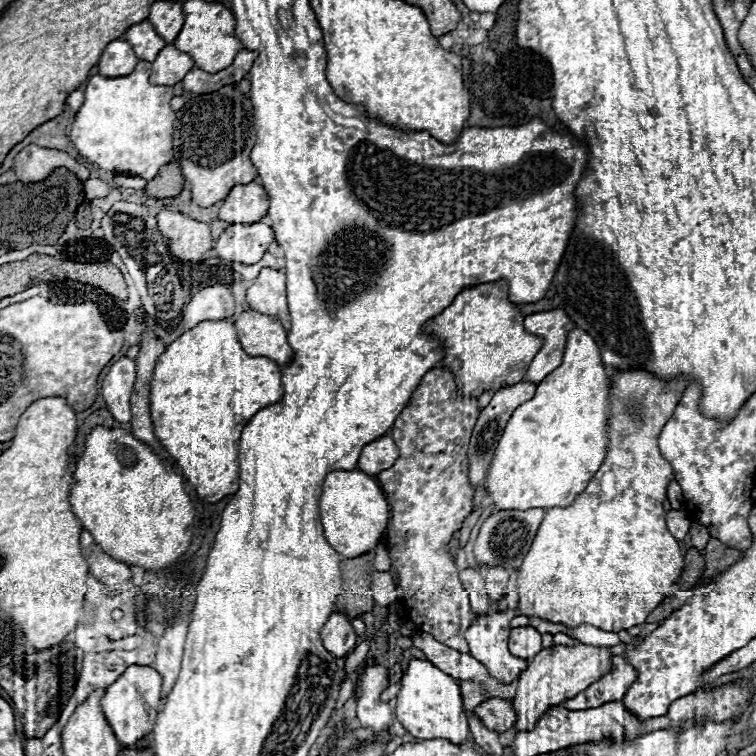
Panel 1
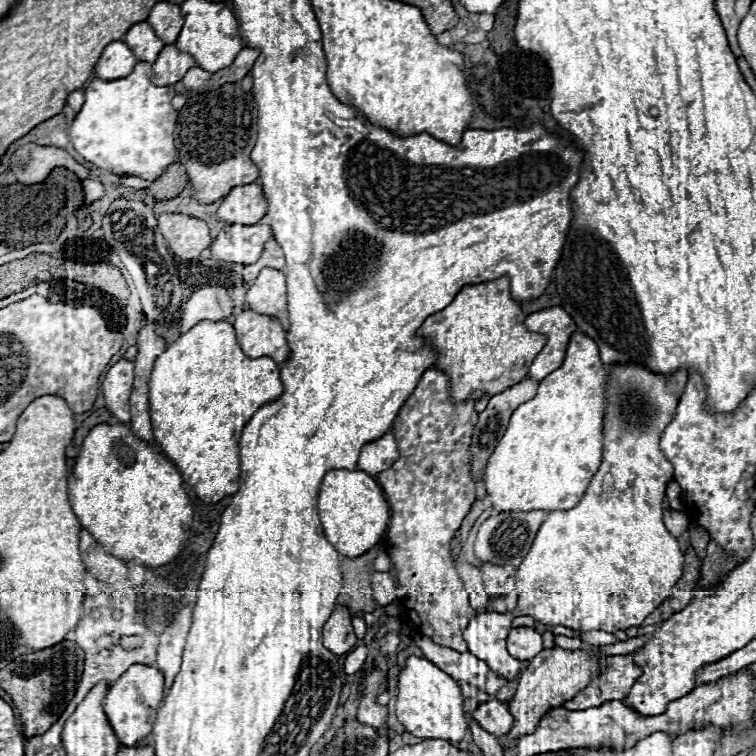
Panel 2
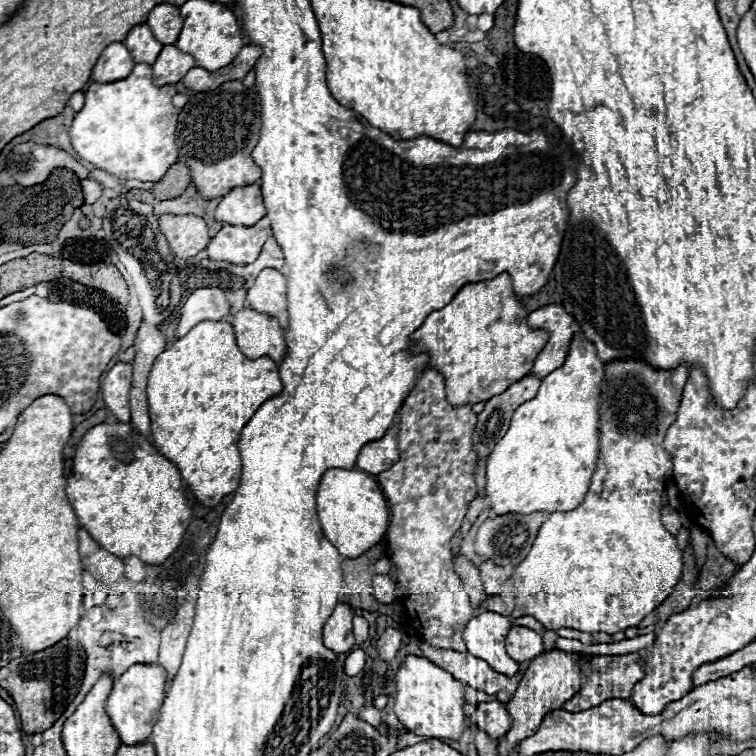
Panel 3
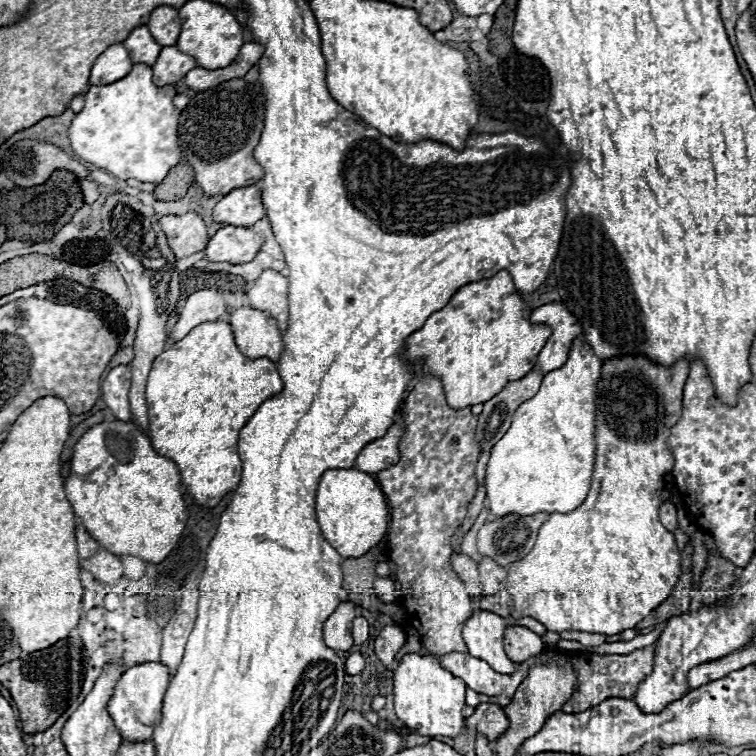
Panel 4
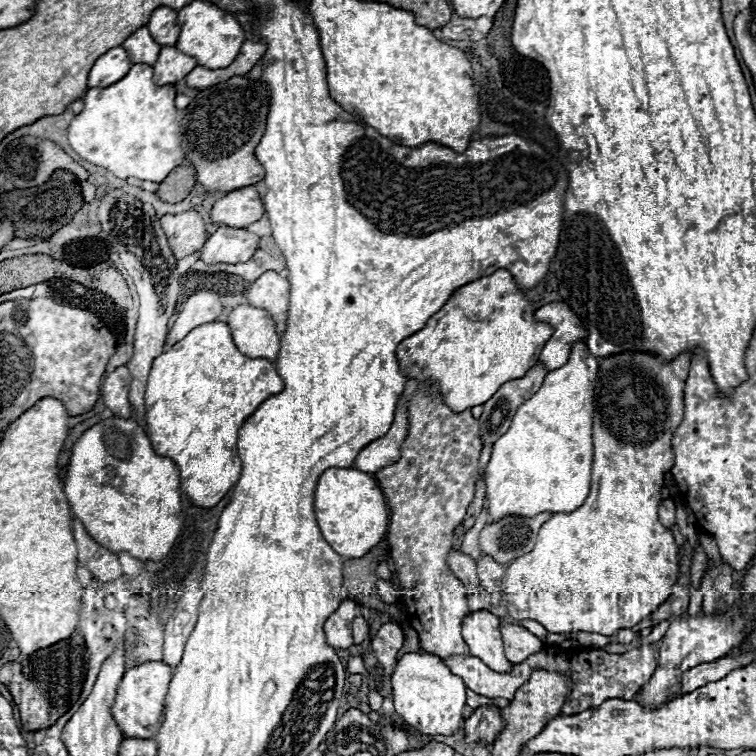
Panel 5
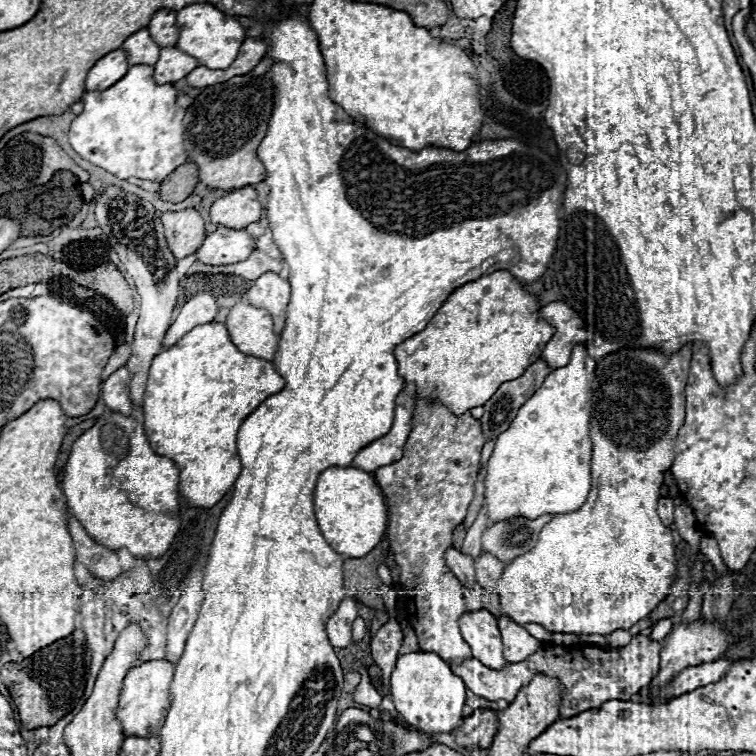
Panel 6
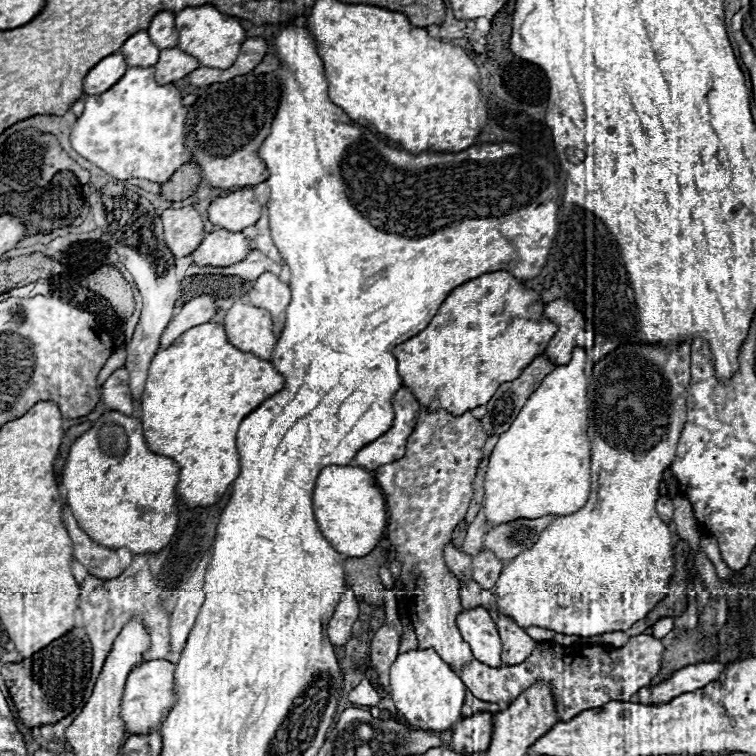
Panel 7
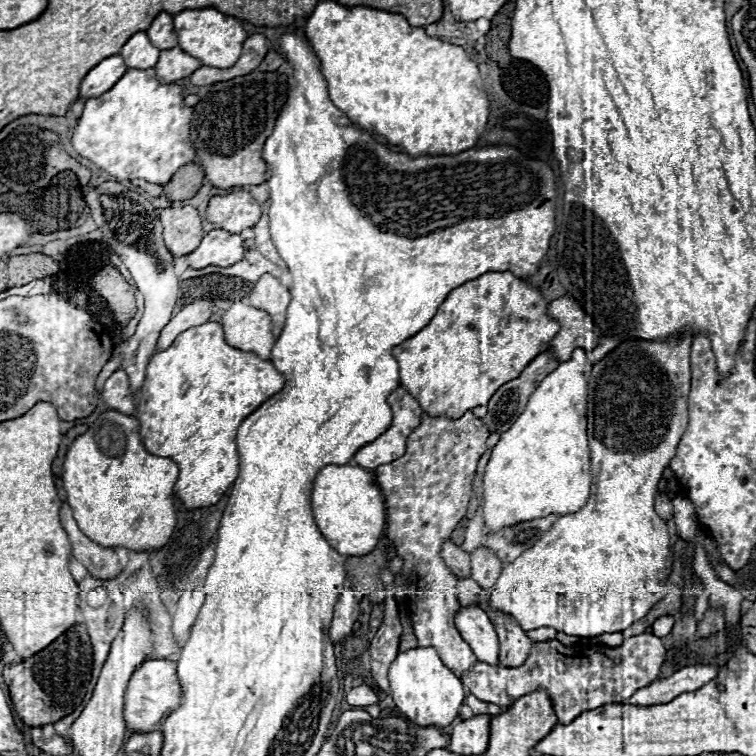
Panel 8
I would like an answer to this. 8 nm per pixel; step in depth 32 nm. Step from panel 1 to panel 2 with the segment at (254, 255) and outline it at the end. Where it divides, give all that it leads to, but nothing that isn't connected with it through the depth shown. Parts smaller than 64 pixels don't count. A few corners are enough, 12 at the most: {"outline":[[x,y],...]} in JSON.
{"outline":[[232,224],[210,244],[210,258],[254,264],[268,226]]}

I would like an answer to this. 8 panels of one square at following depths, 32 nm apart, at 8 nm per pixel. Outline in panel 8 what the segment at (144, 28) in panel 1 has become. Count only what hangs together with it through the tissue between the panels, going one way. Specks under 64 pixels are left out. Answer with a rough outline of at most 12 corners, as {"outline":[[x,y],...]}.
{"outline":[[136,32],[122,46],[128,68],[154,68],[158,48],[146,32]]}

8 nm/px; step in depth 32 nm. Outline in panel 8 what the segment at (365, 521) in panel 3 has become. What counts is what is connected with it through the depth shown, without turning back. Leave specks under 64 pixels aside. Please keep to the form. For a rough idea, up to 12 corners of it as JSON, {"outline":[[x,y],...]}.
{"outline":[[328,464],[312,488],[322,536],[368,554],[386,524],[372,472]]}

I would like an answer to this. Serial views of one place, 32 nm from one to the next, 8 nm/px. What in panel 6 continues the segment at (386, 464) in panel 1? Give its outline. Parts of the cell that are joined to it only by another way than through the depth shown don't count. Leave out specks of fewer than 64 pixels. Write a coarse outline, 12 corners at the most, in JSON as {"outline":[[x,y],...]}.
{"outline":[[414,390],[394,400],[388,434],[364,446],[354,466],[374,472],[402,458],[416,408]]}

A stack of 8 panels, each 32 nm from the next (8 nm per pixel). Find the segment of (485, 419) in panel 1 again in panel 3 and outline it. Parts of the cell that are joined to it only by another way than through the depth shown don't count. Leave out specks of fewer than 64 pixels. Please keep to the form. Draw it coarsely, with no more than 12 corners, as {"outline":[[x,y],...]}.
{"outline":[[528,374],[492,396],[478,414],[474,444],[488,456],[514,410],[532,400],[540,378]]}

